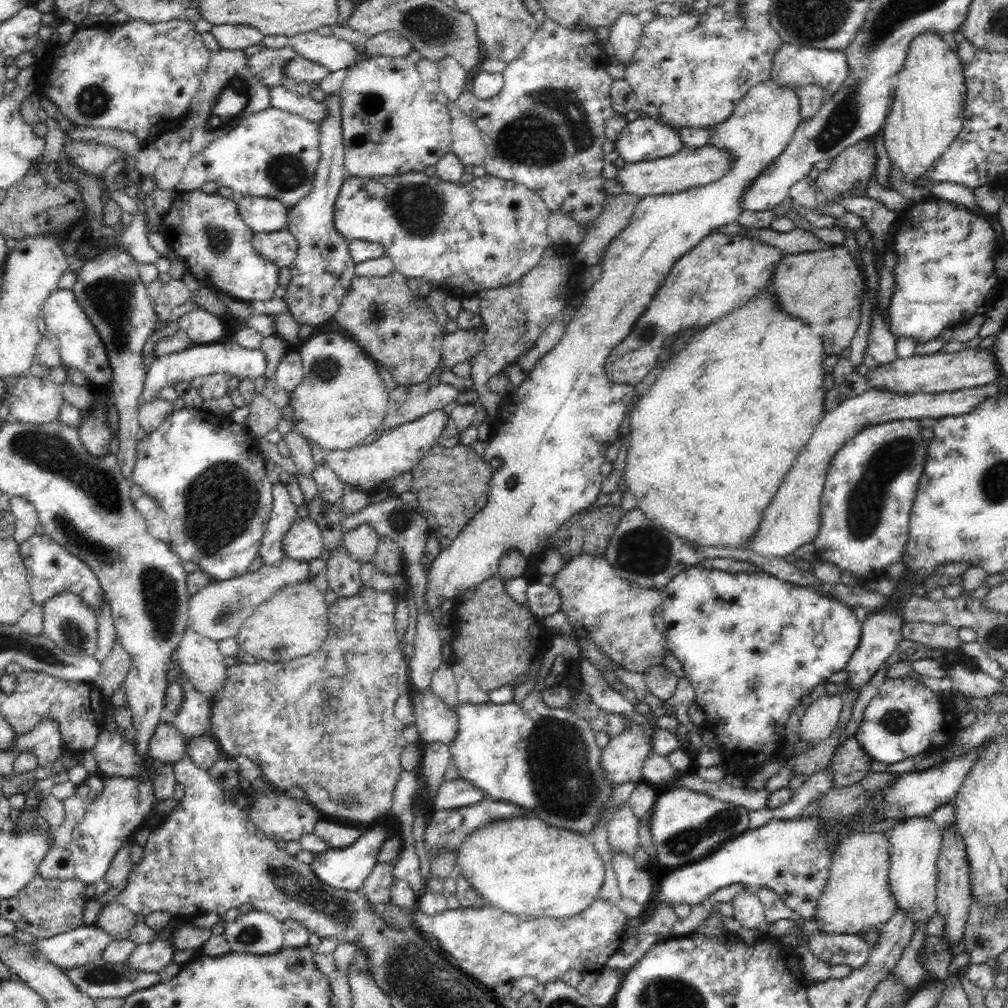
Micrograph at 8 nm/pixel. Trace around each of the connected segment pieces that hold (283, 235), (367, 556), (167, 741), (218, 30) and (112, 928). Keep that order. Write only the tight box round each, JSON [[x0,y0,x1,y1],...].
[[251,229,299,267],[342,523,380,563],[148,723,185,764],[209,24,265,50],[94,901,136,941]]

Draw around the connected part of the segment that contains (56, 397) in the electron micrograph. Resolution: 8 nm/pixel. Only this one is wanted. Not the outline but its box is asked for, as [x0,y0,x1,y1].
[9,374,64,425]

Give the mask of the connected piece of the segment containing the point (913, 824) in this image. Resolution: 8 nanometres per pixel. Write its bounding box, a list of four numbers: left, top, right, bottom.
[887,816,943,930]

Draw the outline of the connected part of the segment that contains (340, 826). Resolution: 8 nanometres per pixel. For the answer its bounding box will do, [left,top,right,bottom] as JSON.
[313,817,363,849]

